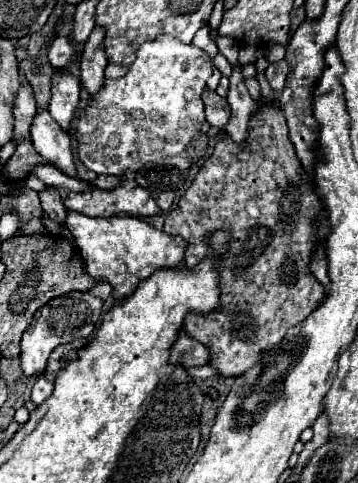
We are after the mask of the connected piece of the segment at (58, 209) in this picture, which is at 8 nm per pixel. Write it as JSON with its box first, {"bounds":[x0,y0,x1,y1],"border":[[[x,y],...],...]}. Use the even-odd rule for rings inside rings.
{"bounds":[39,188,67,226],"border":[[[47,188],[43,192],[39,192],[39,198],[41,198],[41,206],[43,206],[43,212],[57,224],[63,226],[65,218],[67,218],[67,210],[61,202],[61,196],[55,188]]]}

